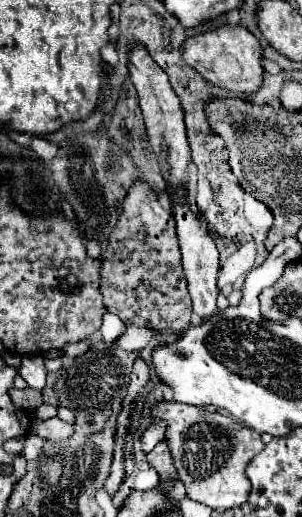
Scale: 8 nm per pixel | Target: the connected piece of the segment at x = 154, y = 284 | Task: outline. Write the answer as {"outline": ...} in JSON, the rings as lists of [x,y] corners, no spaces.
{"outline":[[[135,179],[123,199],[123,213],[109,235],[105,257],[101,261],[103,305],[125,325],[185,331],[191,319],[191,299],[187,279],[181,267],[181,251],[175,233],[173,215],[161,207],[157,193],[149,183]]]}

